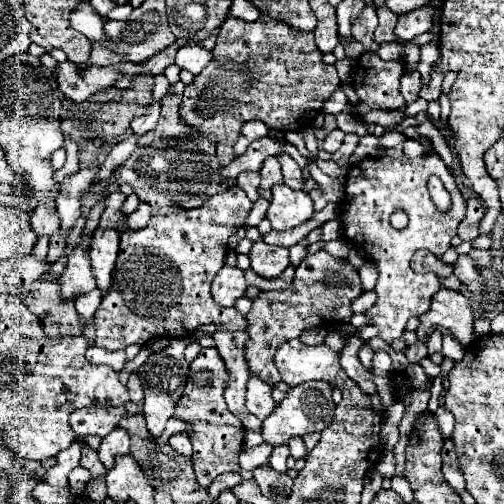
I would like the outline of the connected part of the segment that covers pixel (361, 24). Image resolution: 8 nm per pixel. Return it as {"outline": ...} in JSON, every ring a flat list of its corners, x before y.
{"outline":[[366,4,356,20,352,20,352,36,364,46,366,52,376,52,378,44,372,40,374,28,376,28,376,6]]}

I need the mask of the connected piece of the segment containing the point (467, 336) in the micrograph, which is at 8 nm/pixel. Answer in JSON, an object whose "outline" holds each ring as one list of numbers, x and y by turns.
{"outline":[[448,288,438,290,438,294,432,300,430,310,420,318,420,326,416,328,418,338,422,338,426,330,432,326,444,328,462,346,472,344,472,340,476,338,474,324,472,324,472,308,470,308,468,298]]}

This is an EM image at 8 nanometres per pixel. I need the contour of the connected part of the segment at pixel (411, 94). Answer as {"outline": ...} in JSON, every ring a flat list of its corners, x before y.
{"outline":[[412,68,406,70,404,76,402,76,402,80,400,80,400,92,402,92,406,104,410,104,410,102,414,102,418,98,420,88,422,88,420,74,416,70,412,70]]}

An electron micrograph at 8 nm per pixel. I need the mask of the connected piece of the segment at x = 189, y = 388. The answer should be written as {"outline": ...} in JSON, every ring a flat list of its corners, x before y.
{"outline":[[202,348,196,360,190,364,184,394,176,404,174,416,182,418,186,424,192,426,192,434,190,434,190,440,194,446,192,462,194,462,198,484,202,488,208,488,214,476,218,474,240,472,238,454,244,450,244,426,224,404,222,392,226,388,226,382,228,382,228,372,218,350]]}

